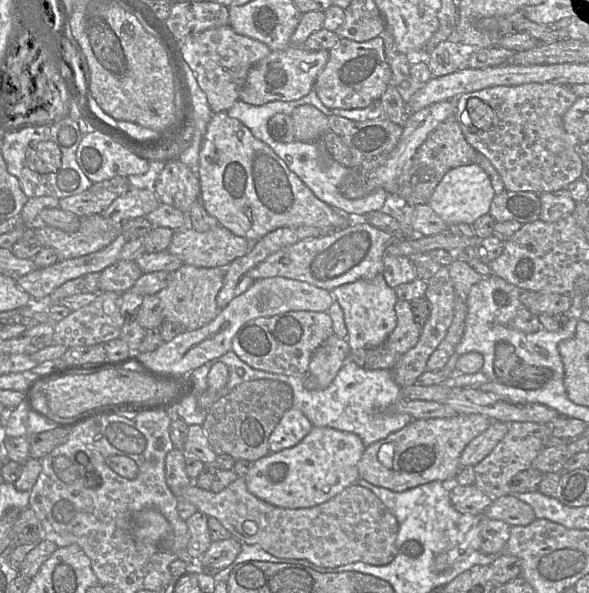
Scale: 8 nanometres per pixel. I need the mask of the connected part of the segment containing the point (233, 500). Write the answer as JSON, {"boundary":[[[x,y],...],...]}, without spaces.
{"boundary":[[[238,477],[218,493],[204,490],[194,483],[182,490],[178,499],[194,505],[207,517],[214,517],[241,543],[259,545],[266,552],[279,558],[306,559],[320,567],[338,567],[354,562],[371,565],[387,565],[396,556],[398,521],[382,501],[369,489],[352,484],[330,500],[308,508],[282,508],[251,494],[244,477]]]}

